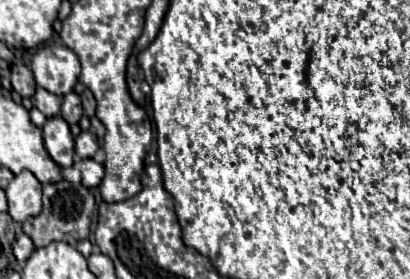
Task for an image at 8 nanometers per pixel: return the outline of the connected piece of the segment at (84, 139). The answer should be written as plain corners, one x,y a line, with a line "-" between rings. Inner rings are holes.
80,132
80,136
76,136
76,154
80,158
92,158
100,148
100,142
96,138
96,134
92,132

